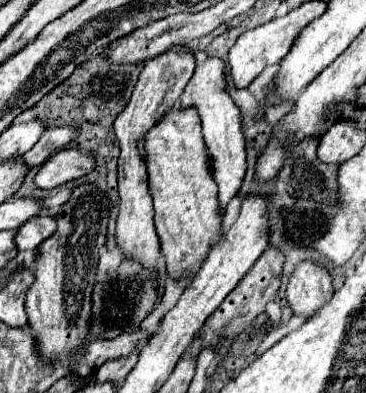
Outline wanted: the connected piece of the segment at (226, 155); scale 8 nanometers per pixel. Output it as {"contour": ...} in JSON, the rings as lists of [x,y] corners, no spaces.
{"contour":[[[207,58],[203,64],[197,64],[195,76],[191,78],[191,82],[187,84],[181,96],[181,106],[195,106],[199,110],[201,124],[203,124],[203,138],[213,158],[213,178],[219,184],[221,210],[225,212],[229,200],[237,194],[245,176],[245,140],[241,134],[239,108],[225,92],[223,62],[219,58]]]}

